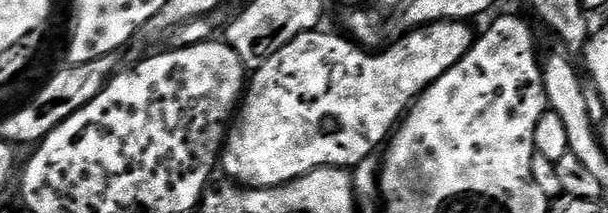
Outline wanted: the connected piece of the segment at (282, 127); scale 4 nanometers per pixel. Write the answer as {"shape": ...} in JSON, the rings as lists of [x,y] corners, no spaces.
{"shape":[[[467,22],[427,23],[424,27],[409,30],[407,32],[409,35],[402,36],[393,47],[386,48],[387,46],[385,46],[375,53],[357,45],[351,38],[345,37],[343,34],[341,34],[342,36],[327,35],[324,29],[307,31],[298,37],[294,37],[294,41],[290,41],[290,45],[278,49],[278,53],[274,53],[274,57],[270,57],[270,61],[266,61],[261,67],[257,67],[251,72],[250,82],[247,84],[238,108],[238,114],[234,119],[234,126],[227,132],[224,149],[220,152],[219,166],[222,171],[224,167],[225,173],[228,174],[225,176],[231,182],[244,189],[282,186],[284,183],[292,182],[318,167],[356,168],[359,163],[373,158],[377,154],[376,146],[380,142],[383,144],[393,134],[394,128],[403,120],[412,104],[419,99],[420,94],[431,83],[438,81],[438,77],[442,77],[442,73],[454,69],[454,65],[458,65],[458,61],[462,61],[462,57],[466,57],[466,53],[474,42],[474,31],[472,35],[472,31],[468,27],[471,26]]]}

